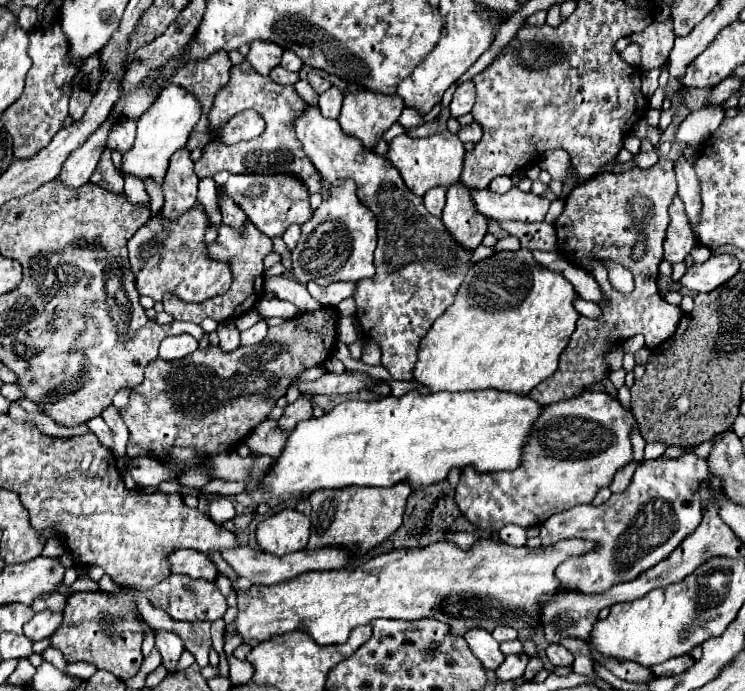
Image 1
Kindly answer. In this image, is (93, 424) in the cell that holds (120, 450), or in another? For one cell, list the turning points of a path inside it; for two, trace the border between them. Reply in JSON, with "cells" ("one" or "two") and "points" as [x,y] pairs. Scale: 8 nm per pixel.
{"cells":"two","points":[[100,416],[103,418],[103,420],[107,423],[111,431],[113,432],[114,448],[112,451]]}

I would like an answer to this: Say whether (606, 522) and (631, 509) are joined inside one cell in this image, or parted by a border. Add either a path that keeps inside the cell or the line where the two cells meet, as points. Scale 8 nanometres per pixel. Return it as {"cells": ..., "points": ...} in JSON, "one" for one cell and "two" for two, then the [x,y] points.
{"cells":"one","points":[[619,517]]}

